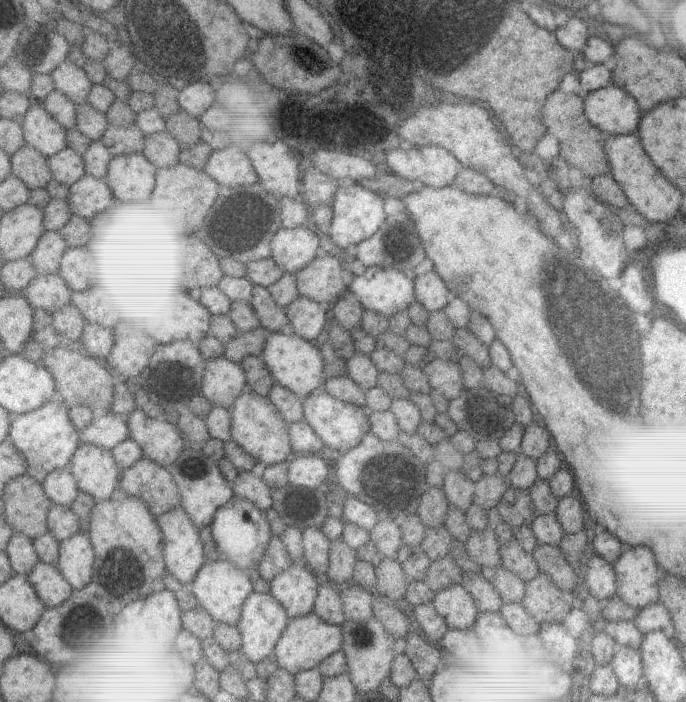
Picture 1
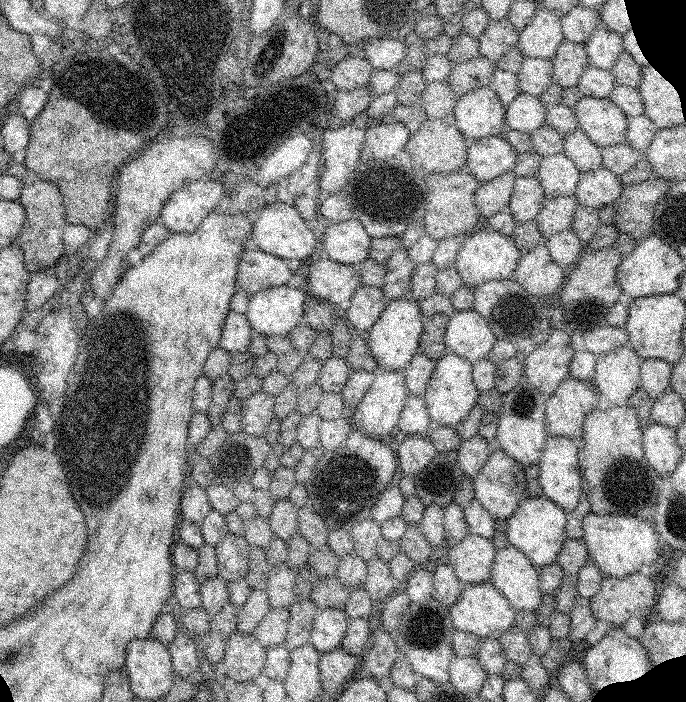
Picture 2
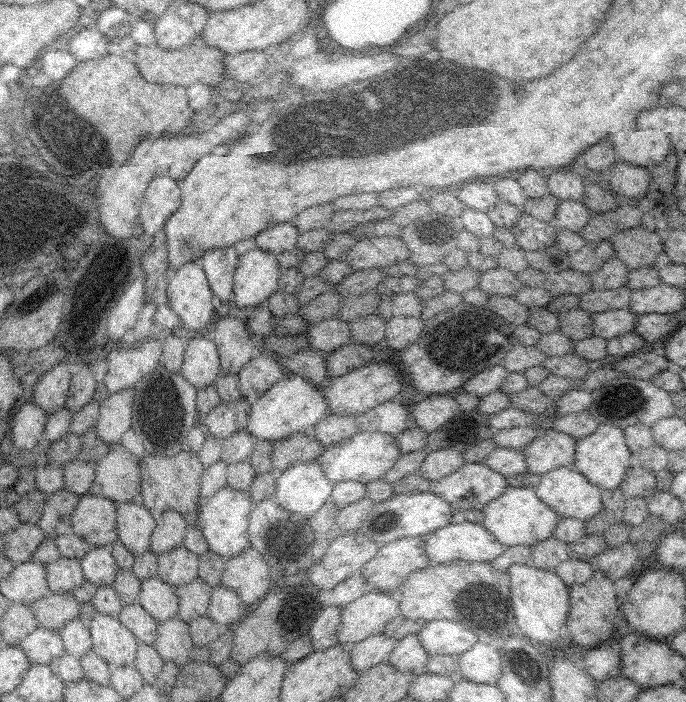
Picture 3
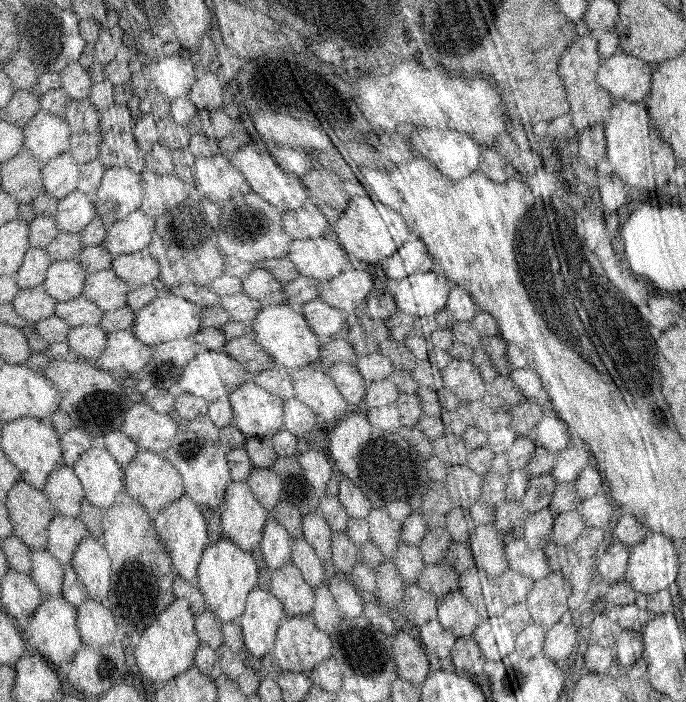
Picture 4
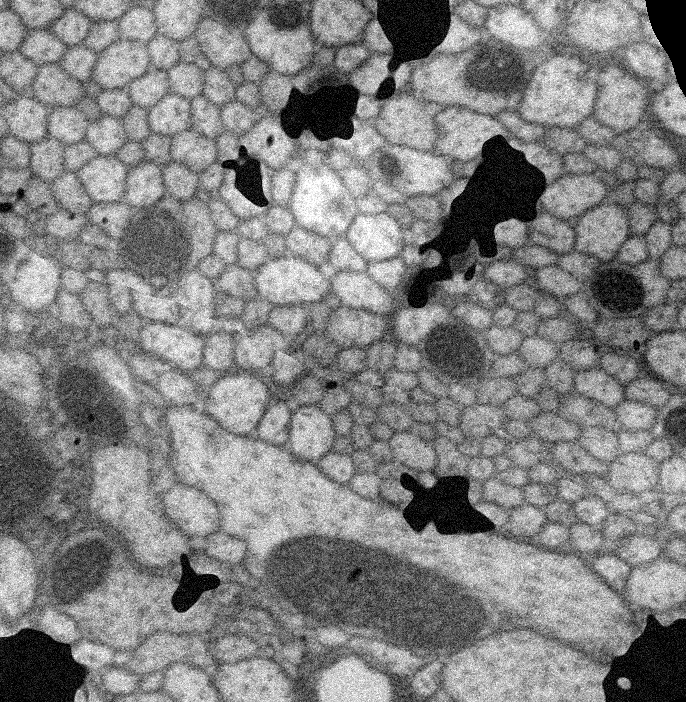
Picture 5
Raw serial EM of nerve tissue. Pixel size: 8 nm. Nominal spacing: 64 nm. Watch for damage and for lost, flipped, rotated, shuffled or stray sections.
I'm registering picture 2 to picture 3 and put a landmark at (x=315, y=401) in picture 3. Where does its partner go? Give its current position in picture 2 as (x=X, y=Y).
(x=393, y=357)

